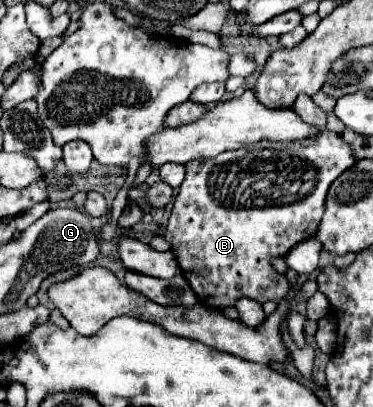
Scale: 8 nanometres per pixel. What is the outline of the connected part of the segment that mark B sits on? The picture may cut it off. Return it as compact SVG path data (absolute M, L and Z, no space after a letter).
M322 131L320 135L316 135L316 139L304 139L304 143L270 143L264 139L264 143L254 143L252 147L244 147L244 149L238 149L238 151L226 151L226 153L220 153L218 157L214 159L198 159L198 161L190 161L186 165L186 179L182 181L180 185L180 191L176 195L176 201L174 201L174 209L172 209L172 215L168 219L168 225L166 225L166 231L164 231L164 239L170 243L170 251L174 253L182 273L192 273L192 275L184 275L186 281L190 283L190 287L194 289L198 301L206 307L212 307L212 309L224 309L224 307L234 307L238 299L242 297L248 297L248 299L254 299L258 301L260 305L266 303L266 301L284 301L288 299L288 293L290 293L290 283L284 275L276 273L274 267L272 267L272 259L274 257L284 257L294 245L302 243L304 239L310 239L316 235L316 227L324 215L324 203L326 203L326 195L328 195L328 187L332 185L332 181L342 175L348 167L352 167L356 161L356 157L352 155L352 147L348 147L348 143L344 139L340 139L340 135L332 133L332 131Z

